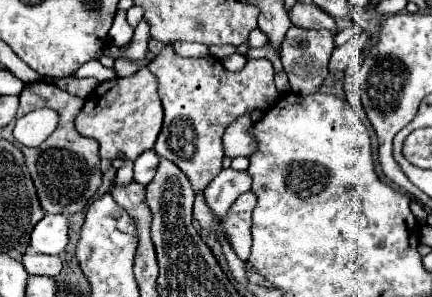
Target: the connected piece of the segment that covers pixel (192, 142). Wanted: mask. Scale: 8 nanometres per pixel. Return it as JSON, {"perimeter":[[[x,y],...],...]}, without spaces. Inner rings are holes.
{"perimeter":[[[166,47],[148,69],[158,77],[158,95],[164,105],[164,125],[154,151],[174,161],[190,179],[192,189],[204,193],[210,181],[222,171],[222,135],[228,125],[250,111],[268,111],[280,97],[274,87],[272,63],[268,59],[250,59],[242,71],[232,73],[212,55],[184,59],[172,47]]]}

